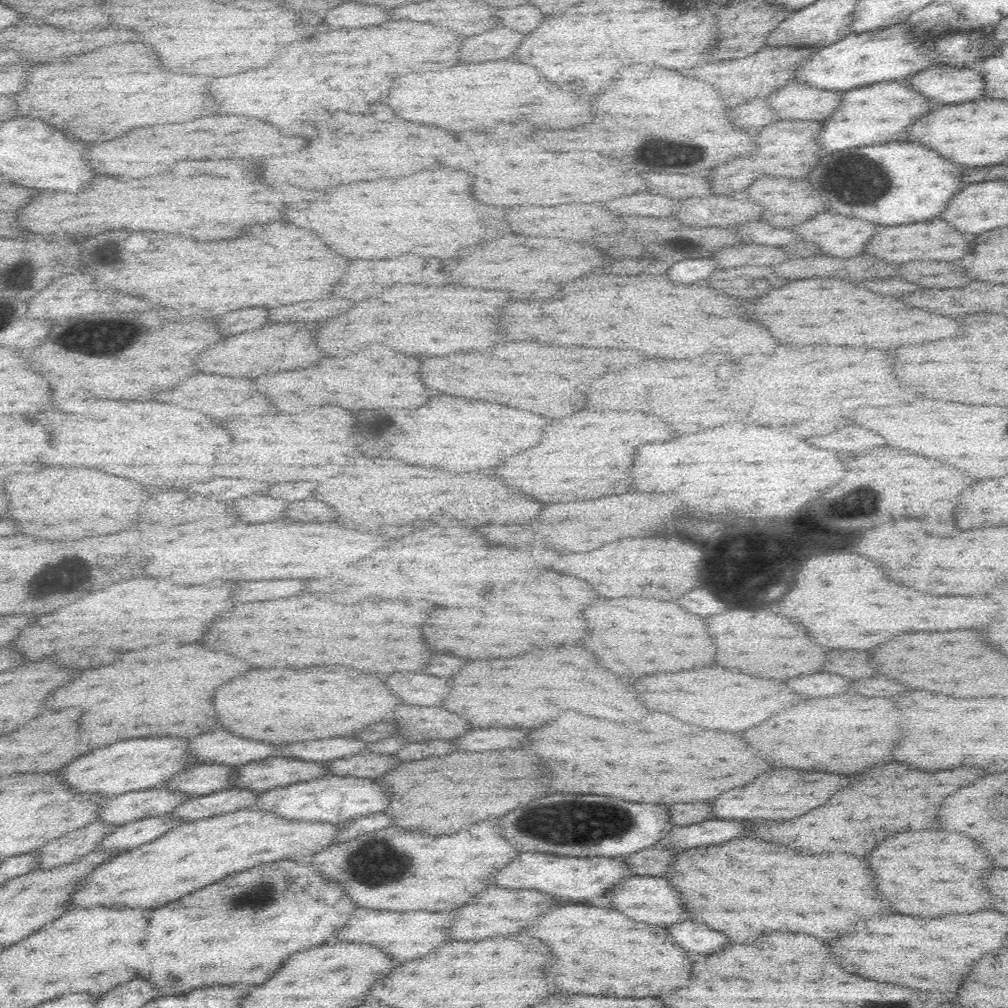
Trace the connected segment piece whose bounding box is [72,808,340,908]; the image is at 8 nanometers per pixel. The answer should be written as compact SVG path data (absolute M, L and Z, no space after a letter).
M244 809L222 813L210 818L180 824L170 834L134 848L98 868L78 892L72 896L72 906L92 908L158 908L180 900L190 892L214 884L230 874L246 872L250 868L290 860L300 856L314 856L330 846L338 836L340 826L328 822L288 820L272 811Z

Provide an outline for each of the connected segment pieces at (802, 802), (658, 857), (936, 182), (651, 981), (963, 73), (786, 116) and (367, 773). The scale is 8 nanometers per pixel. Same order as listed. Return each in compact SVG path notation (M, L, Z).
M770 770L756 778L746 788L734 788L730 792L724 792L714 800L714 814L716 818L726 820L792 820L798 816L804 816L806 812L820 808L828 802L832 794L846 788L852 782L848 776L830 774L830 772L808 772L808 770Z
M650 847L634 854L622 857L626 861L626 865L630 867L630 872L636 876L662 876L670 862L676 858L678 850L668 847Z
M890 142L890 144L860 148L860 152L868 160L876 162L884 170L884 174L890 178L890 188L886 196L870 204L854 206L852 214L862 220L866 218L870 222L878 222L886 226L930 221L940 217L948 208L948 202L954 198L954 194L969 185L968 181L962 179L965 166L946 160L944 156L938 154L938 151L926 148L922 144Z
M570 904L556 908L542 916L538 924L524 930L526 934L540 938L544 944L552 948L556 956L554 966L548 966L548 980L552 980L558 990L564 992L582 992L586 996L616 996L616 998L646 998L658 994L670 994L676 988L688 986L692 974L692 960L690 954L680 948L670 936L668 930L662 926L640 924L618 910L598 908L598 906L584 906L584 904Z
M932 66L903 81L918 93L932 98L934 106L960 104L985 97L984 78L966 68Z
M792 82L770 96L770 104L782 120L824 120L836 112L844 91L820 90Z
M366 750L348 758L338 758L326 762L329 775L352 776L365 779L380 778L388 770L401 764L396 755L385 755Z

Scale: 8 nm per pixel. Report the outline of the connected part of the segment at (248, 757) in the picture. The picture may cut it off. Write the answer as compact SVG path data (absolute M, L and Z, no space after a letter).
M226 730L208 732L190 740L186 751L196 757L197 764L217 764L231 767L280 757L280 746L258 740L246 740Z

